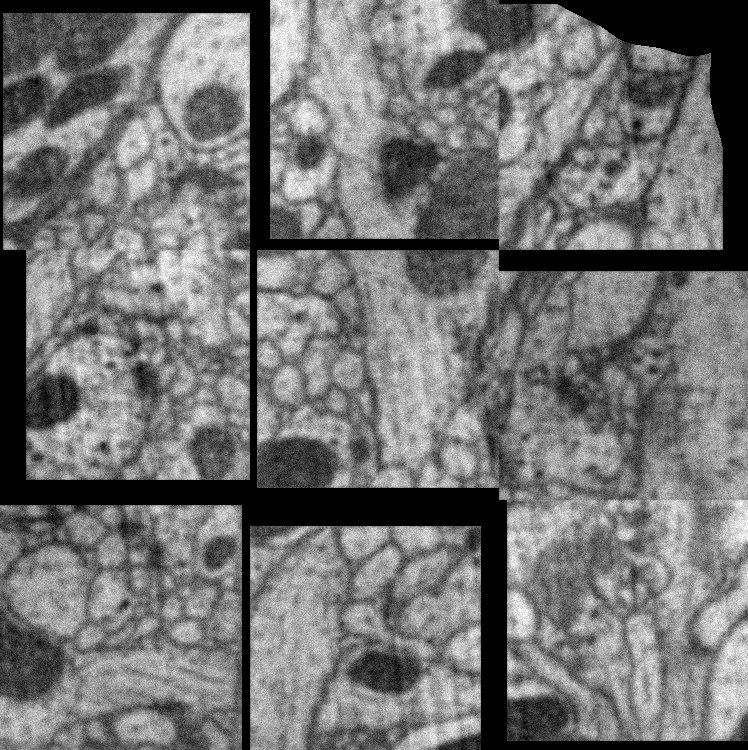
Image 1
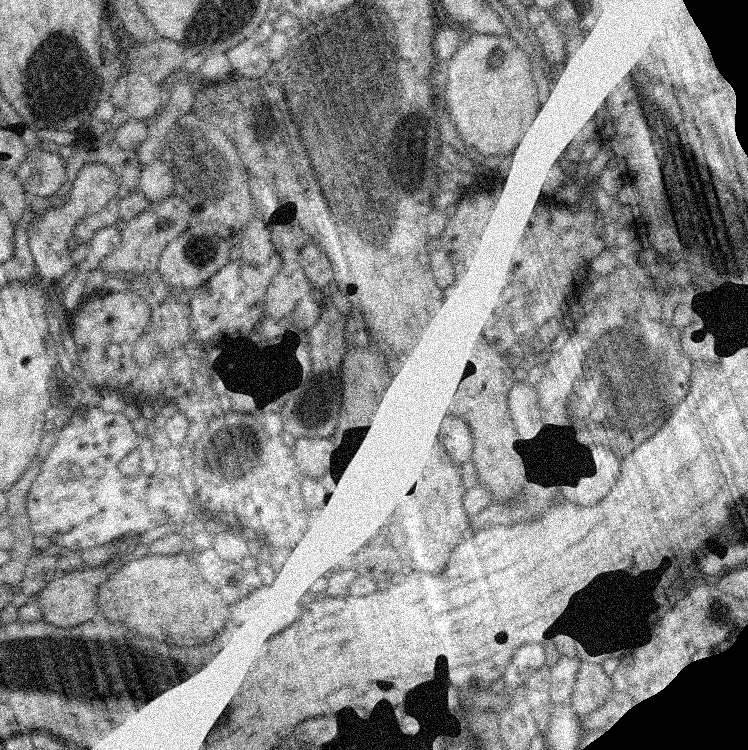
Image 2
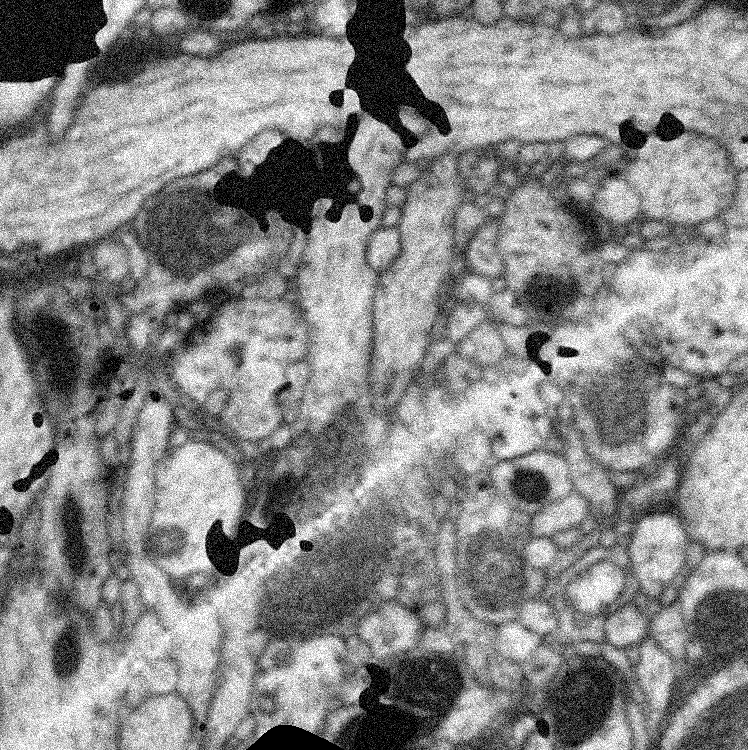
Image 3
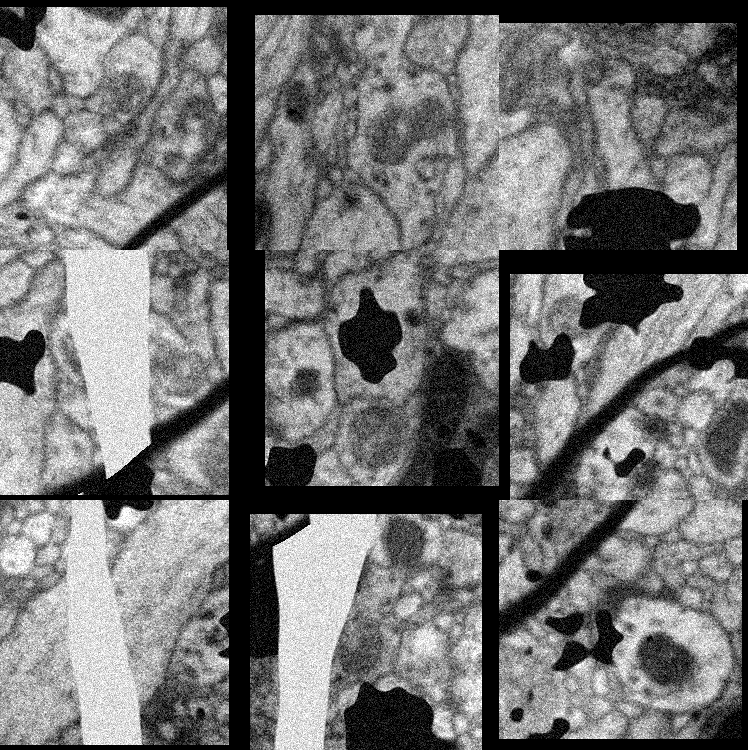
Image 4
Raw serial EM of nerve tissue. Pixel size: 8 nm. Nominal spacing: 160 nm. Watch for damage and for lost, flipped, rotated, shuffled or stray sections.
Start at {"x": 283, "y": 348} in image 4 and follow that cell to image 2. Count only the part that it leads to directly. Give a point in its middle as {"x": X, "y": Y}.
{"x": 96, "y": 184}

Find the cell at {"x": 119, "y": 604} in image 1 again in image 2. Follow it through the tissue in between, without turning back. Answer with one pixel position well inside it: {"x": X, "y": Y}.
{"x": 223, "y": 575}

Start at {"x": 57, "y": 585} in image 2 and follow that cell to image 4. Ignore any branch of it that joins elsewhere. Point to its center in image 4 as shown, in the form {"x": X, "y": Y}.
{"x": 714, "y": 520}

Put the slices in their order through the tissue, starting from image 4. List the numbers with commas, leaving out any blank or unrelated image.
4, 3, 2, 1

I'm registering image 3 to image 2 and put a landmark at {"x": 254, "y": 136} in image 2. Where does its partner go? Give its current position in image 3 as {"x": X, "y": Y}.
{"x": 424, "y": 562}

